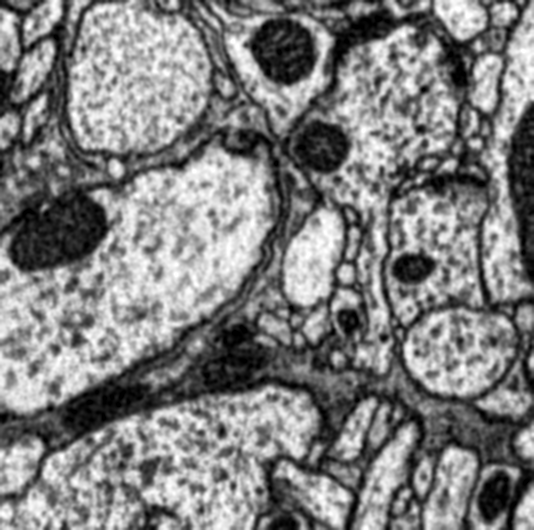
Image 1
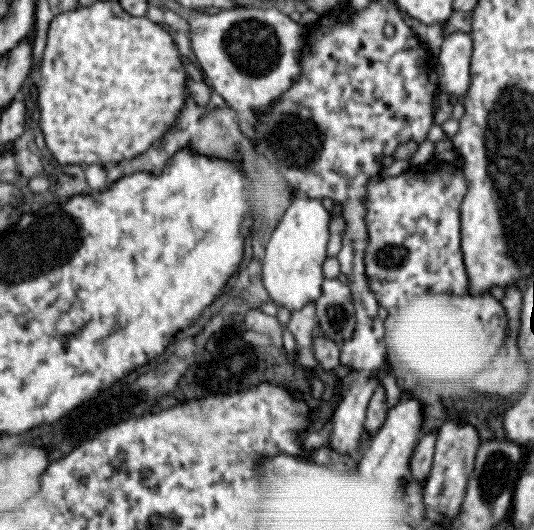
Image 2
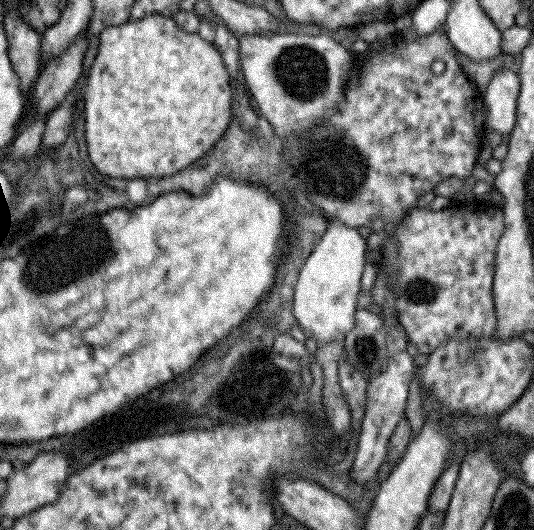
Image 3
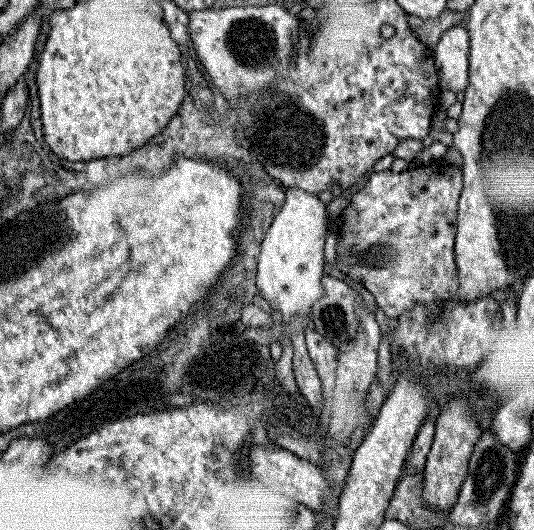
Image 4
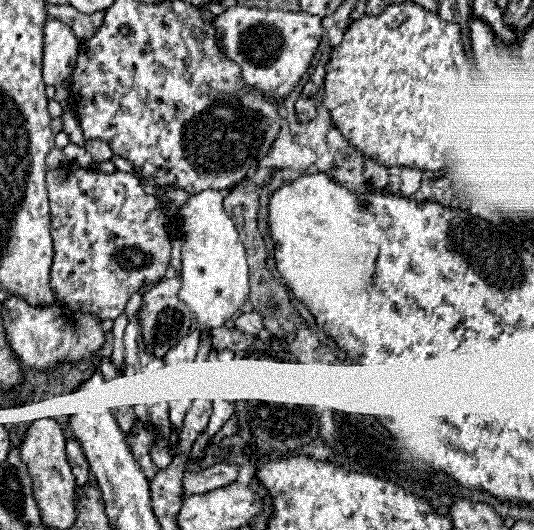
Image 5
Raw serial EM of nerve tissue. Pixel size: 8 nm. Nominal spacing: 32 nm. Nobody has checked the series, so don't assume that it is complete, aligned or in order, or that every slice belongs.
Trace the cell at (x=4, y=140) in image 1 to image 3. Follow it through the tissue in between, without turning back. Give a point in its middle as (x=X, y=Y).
(x=26, y=146)

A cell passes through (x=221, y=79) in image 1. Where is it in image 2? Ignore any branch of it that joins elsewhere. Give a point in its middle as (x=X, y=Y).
(x=200, y=93)

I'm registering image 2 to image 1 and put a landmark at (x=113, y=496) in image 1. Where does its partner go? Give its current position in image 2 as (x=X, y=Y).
(x=113, y=505)

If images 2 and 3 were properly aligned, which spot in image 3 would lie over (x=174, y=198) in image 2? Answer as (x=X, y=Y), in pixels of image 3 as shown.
(x=212, y=218)

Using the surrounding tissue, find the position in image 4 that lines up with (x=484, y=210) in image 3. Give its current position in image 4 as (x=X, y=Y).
(x=442, y=170)

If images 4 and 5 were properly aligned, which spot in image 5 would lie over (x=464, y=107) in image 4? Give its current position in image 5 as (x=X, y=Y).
(x=46, y=105)

